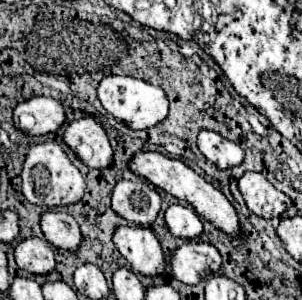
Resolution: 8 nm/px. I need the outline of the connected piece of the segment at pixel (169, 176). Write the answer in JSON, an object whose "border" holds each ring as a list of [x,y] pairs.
{"border":[[[136,152],[130,160],[128,160],[128,168],[146,178],[148,182],[152,182],[156,188],[164,190],[166,194],[170,196],[176,196],[180,200],[186,200],[188,204],[194,206],[194,210],[206,218],[210,224],[214,224],[218,230],[226,232],[228,236],[232,238],[242,238],[242,226],[240,226],[240,218],[238,218],[238,212],[236,208],[228,202],[228,198],[218,190],[214,188],[210,182],[206,182],[200,174],[196,174],[190,166],[186,166],[182,160],[176,160],[176,158],[168,158],[160,152]]]}

